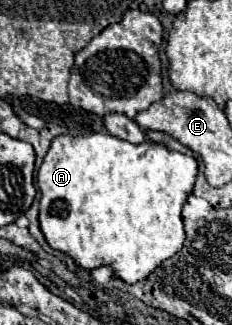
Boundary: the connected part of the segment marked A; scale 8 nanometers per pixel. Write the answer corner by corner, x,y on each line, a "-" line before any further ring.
109,133
91,135
59,135
37,171
37,185
41,191
39,201
39,229
55,251
69,255
81,269
111,267
113,277
125,283
137,283
157,269
161,261
173,257
185,241
181,209
193,189
197,177
197,161
189,155
169,151
161,143
145,141
133,145

